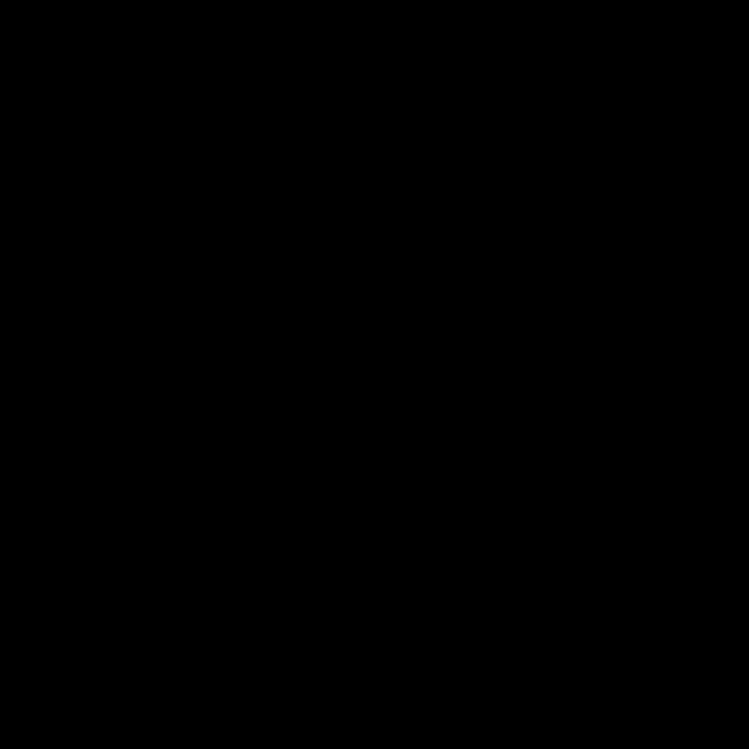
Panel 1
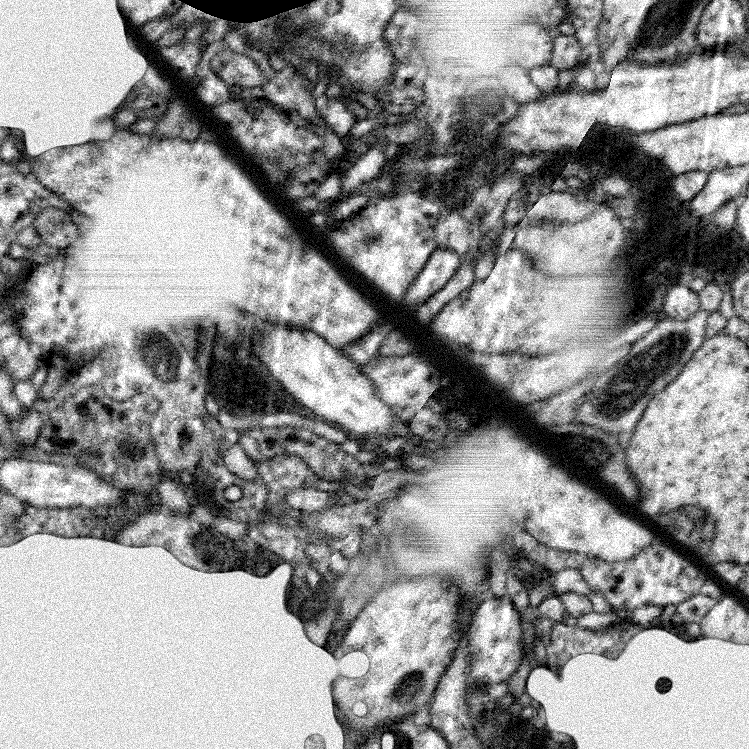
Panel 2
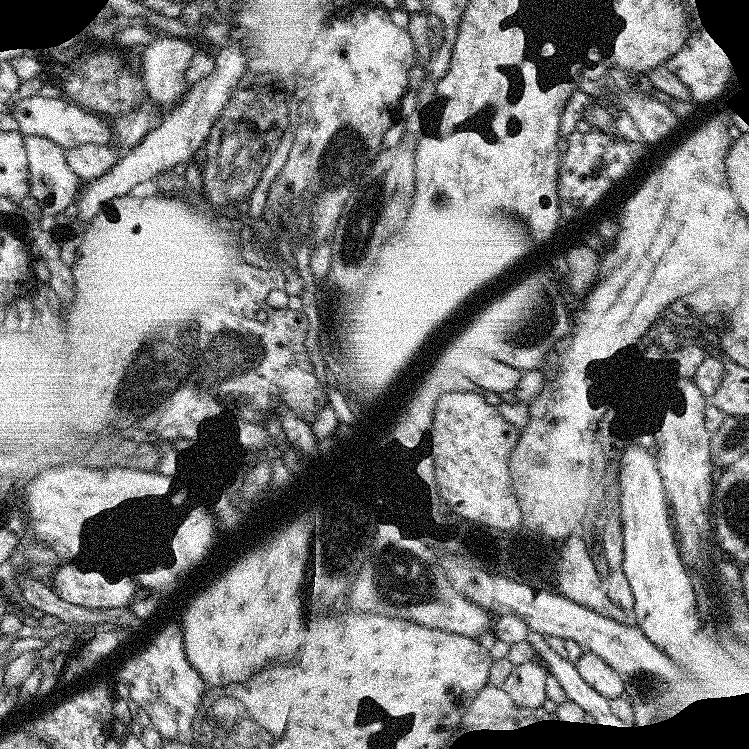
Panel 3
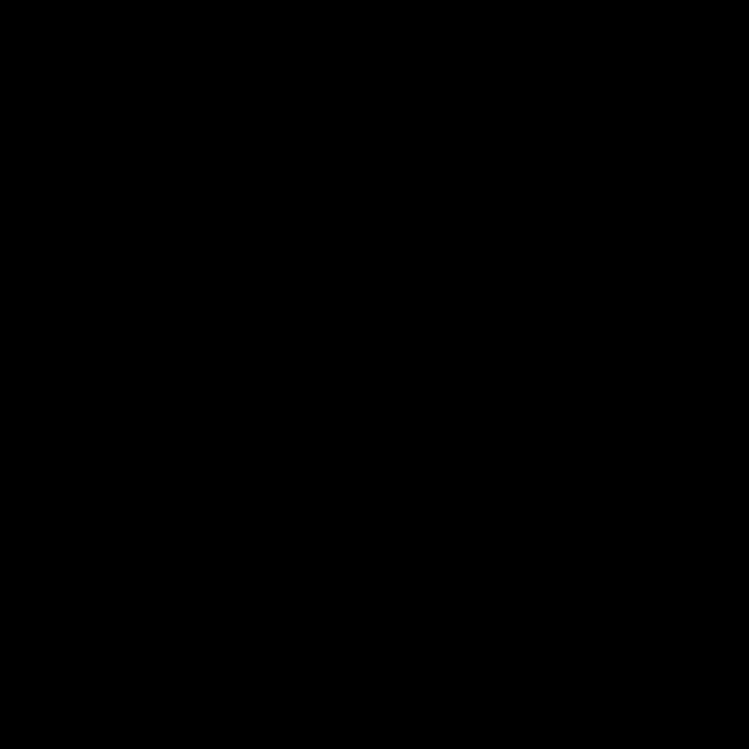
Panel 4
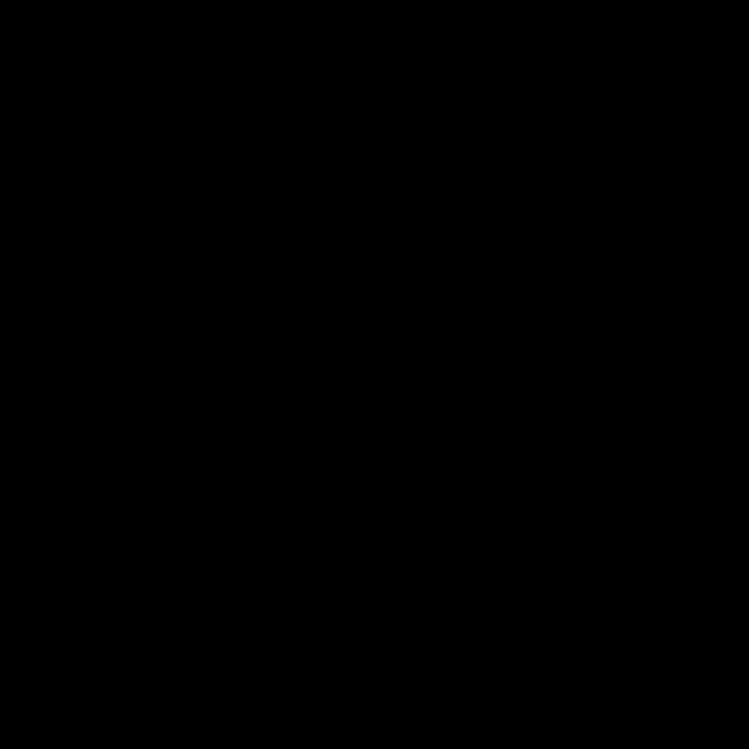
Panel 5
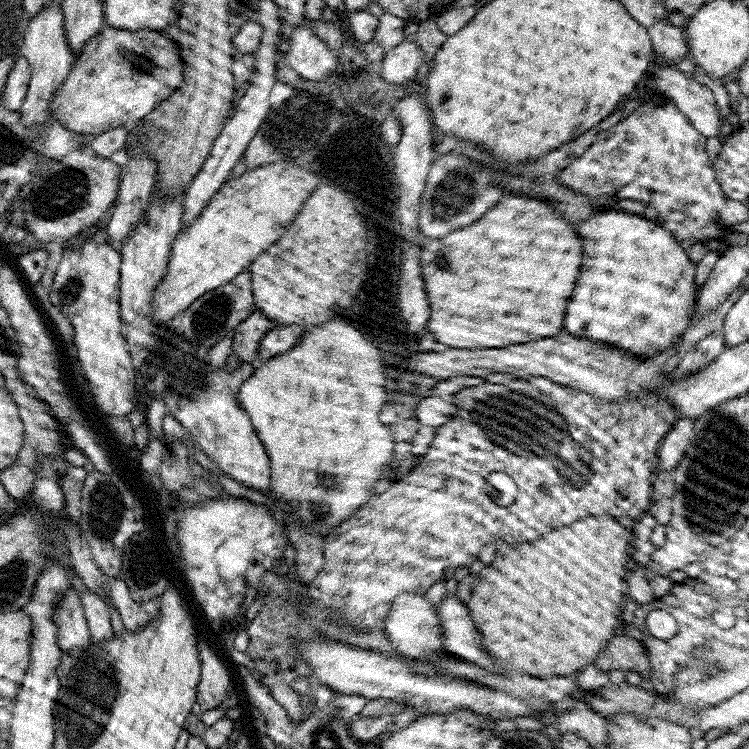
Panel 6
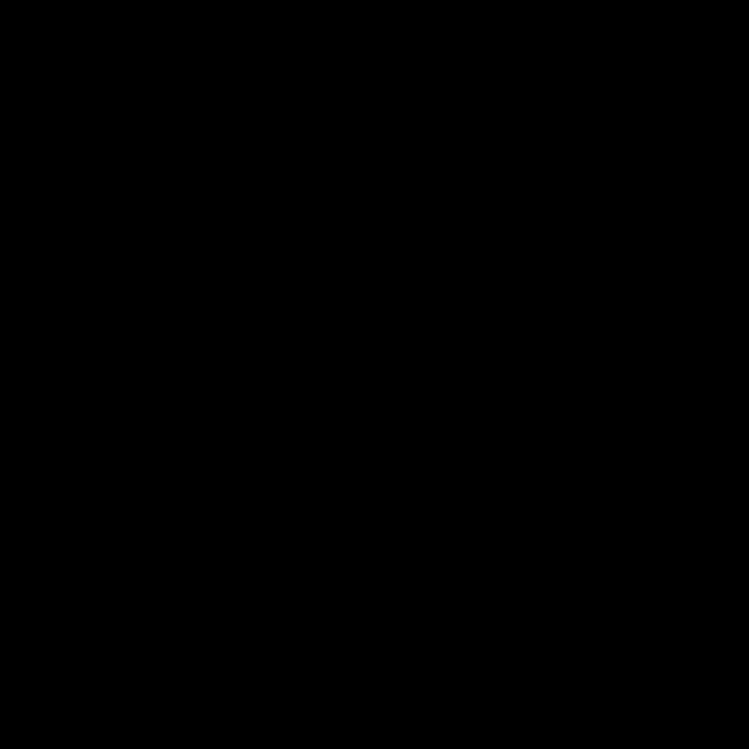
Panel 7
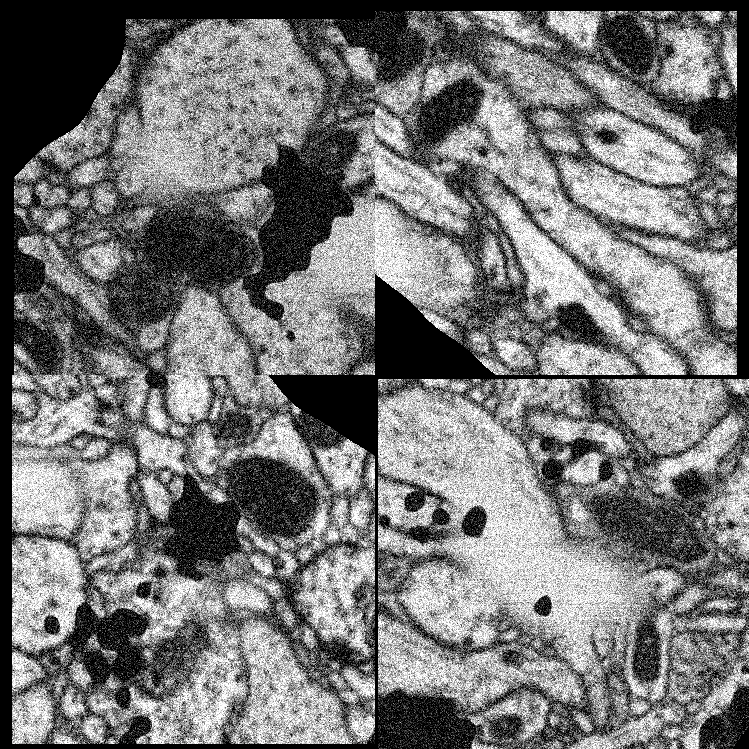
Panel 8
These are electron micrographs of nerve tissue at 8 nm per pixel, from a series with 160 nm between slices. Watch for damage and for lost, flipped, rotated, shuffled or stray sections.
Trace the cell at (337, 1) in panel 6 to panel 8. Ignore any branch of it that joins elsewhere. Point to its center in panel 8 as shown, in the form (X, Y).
(50, 221)

